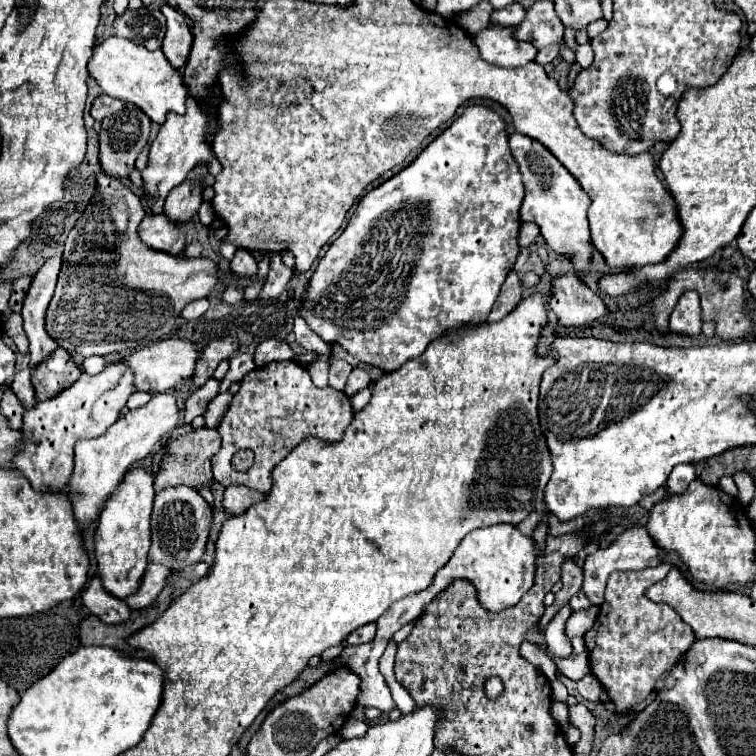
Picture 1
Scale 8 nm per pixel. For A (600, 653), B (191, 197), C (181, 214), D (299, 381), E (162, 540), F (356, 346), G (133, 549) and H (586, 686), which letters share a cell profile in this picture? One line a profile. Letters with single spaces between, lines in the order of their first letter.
A
B C
D
E
F
G
H

